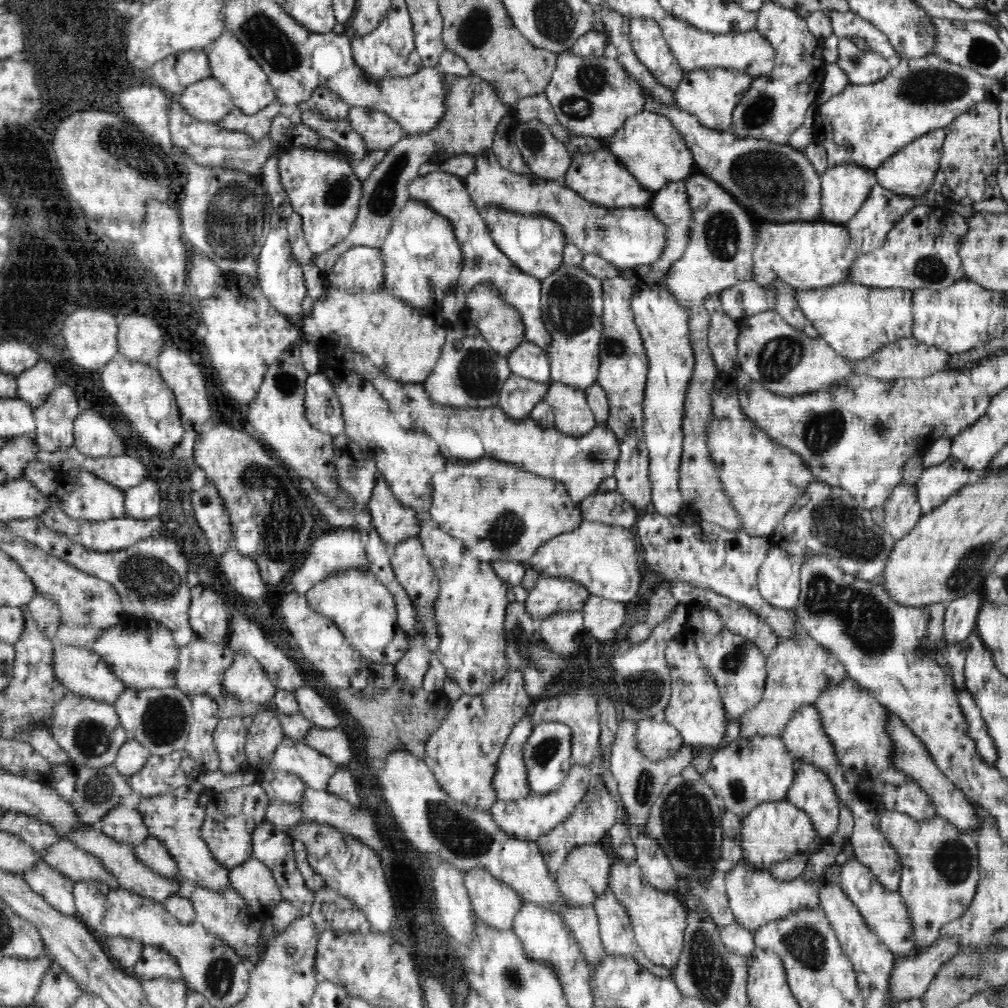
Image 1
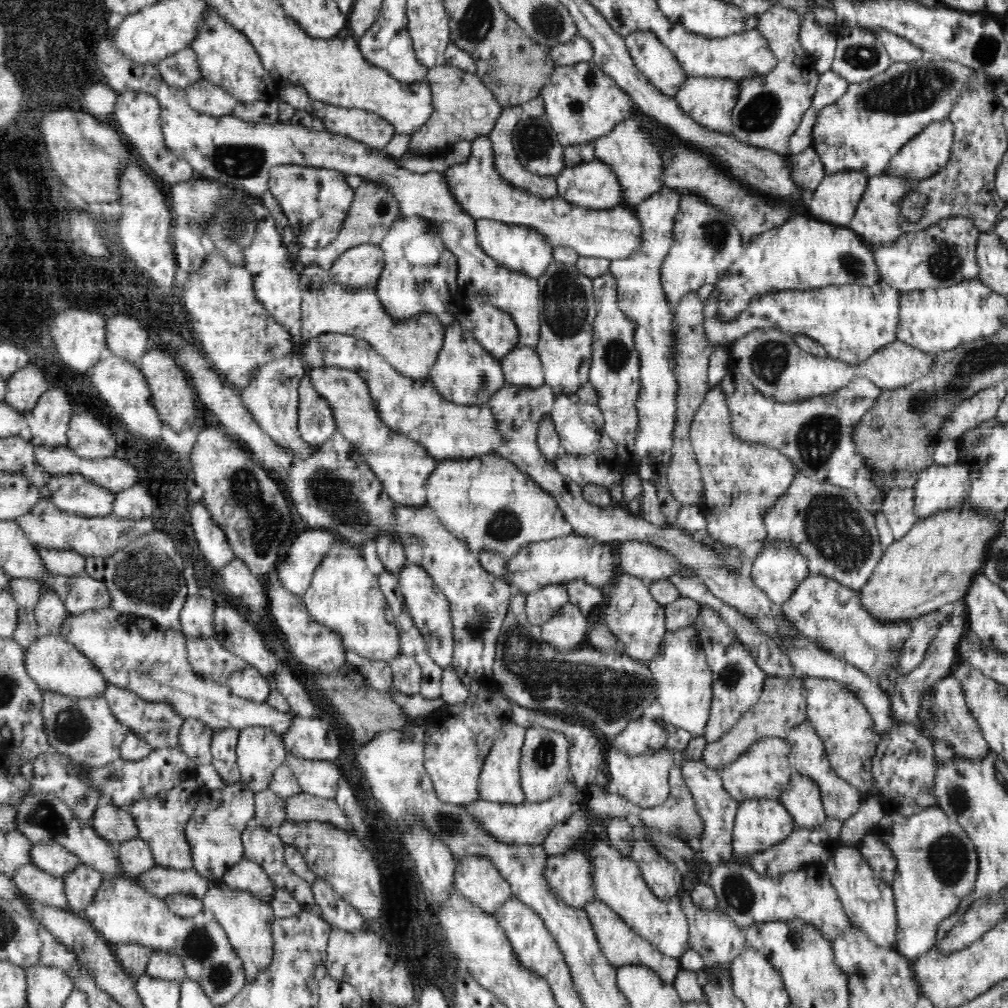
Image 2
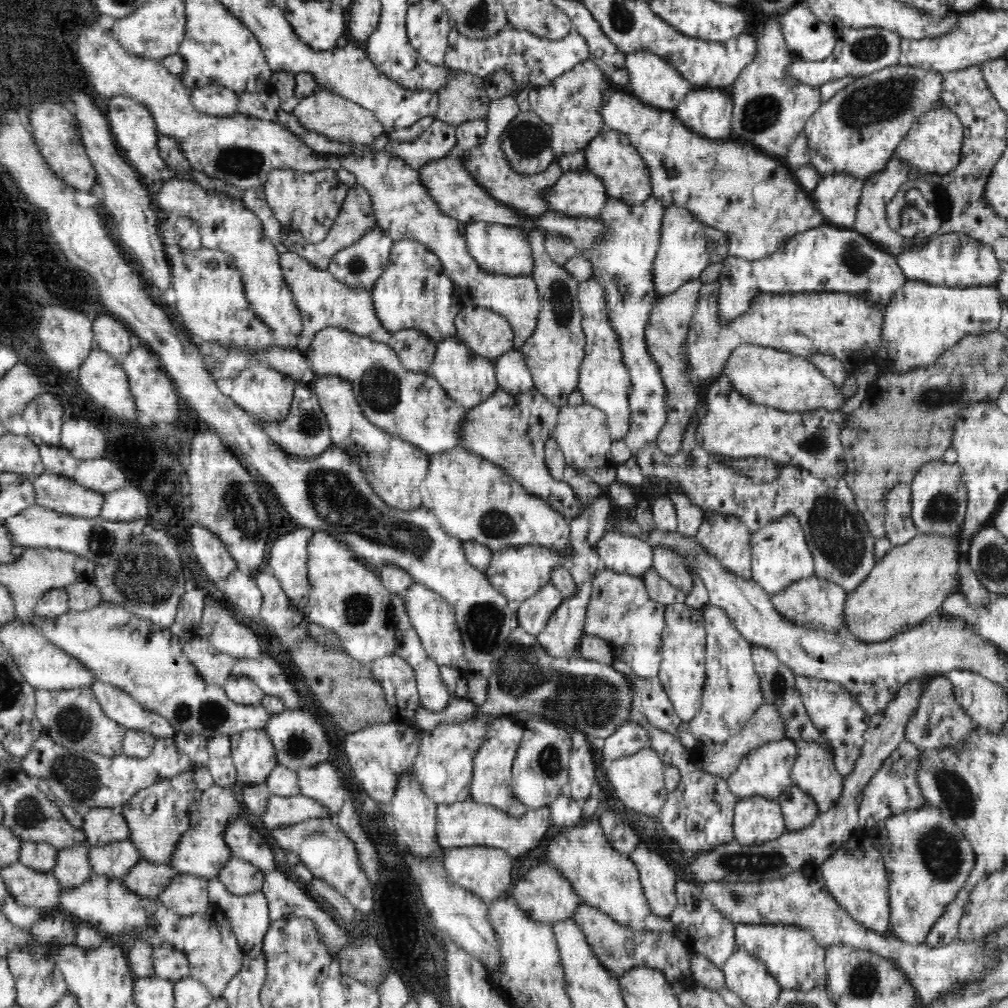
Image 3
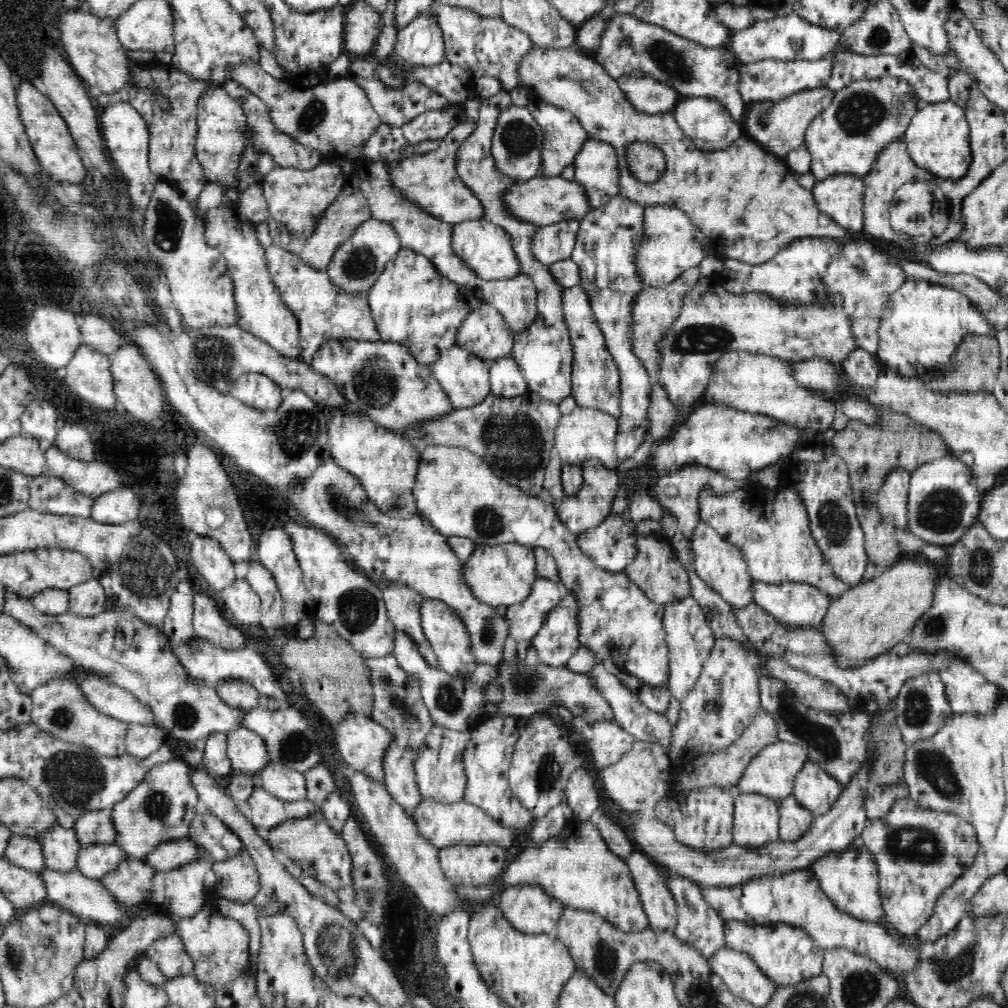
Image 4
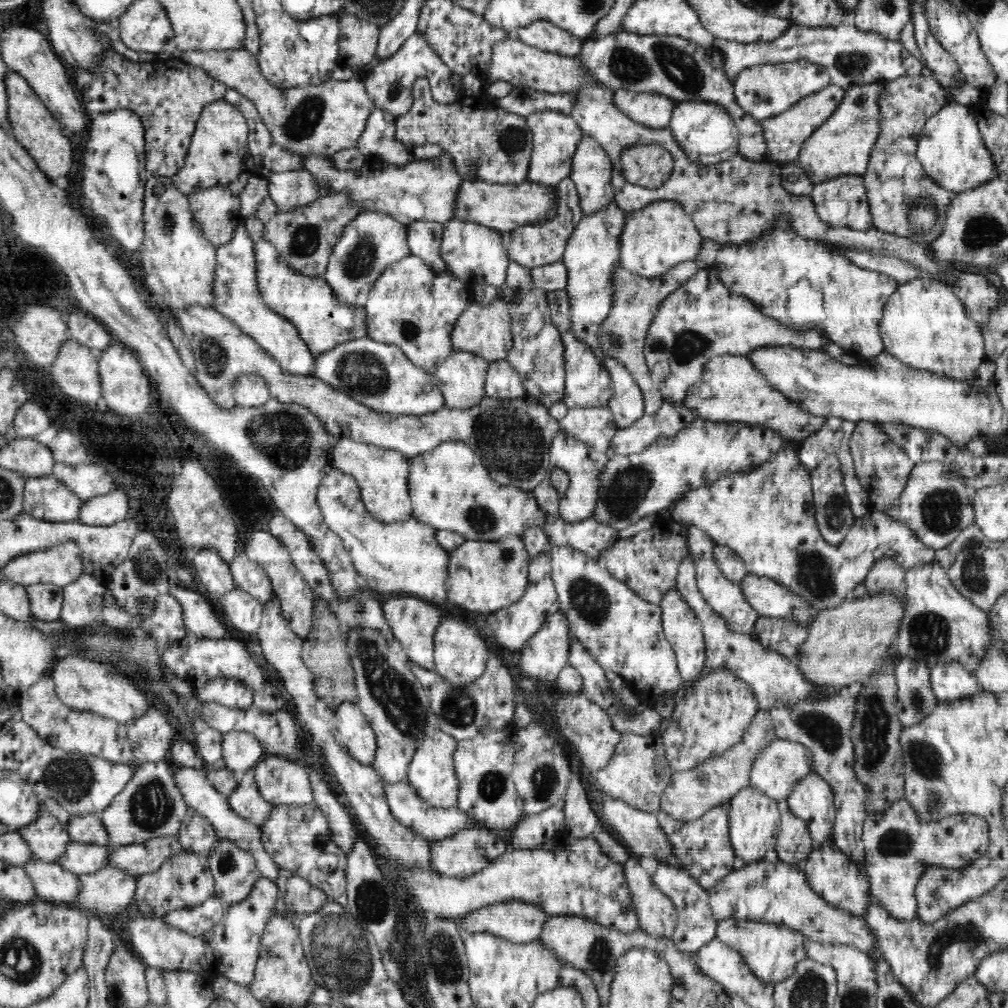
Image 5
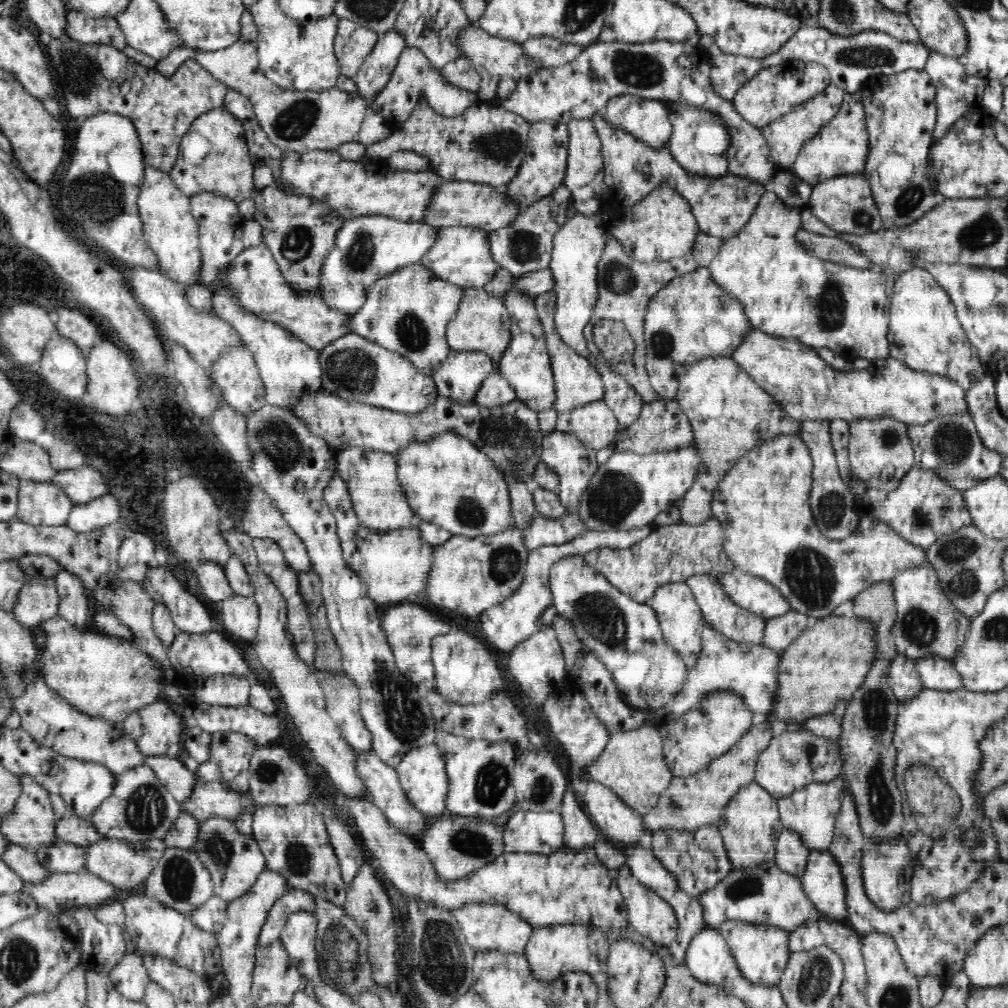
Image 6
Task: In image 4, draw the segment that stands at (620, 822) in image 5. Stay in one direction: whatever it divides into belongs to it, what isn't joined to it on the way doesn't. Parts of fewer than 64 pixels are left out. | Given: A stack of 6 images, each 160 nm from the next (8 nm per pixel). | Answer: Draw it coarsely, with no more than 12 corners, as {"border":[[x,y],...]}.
{"border":[[878,747],[799,840],[706,853],[652,813],[634,816],[640,852],[702,887],[809,869],[862,835]]}

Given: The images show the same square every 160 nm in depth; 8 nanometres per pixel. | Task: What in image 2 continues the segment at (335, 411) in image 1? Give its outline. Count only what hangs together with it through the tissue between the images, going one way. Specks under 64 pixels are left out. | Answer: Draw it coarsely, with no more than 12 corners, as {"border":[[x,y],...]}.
{"border":[[310,375],[299,384],[299,432],[318,450],[337,431]]}

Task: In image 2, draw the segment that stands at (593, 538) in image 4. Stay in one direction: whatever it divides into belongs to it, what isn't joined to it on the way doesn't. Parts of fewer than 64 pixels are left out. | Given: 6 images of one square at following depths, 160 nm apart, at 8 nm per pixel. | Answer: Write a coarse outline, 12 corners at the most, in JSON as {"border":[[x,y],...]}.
{"border":[[616,543],[619,570],[647,583],[674,575],[700,582],[661,546]]}

